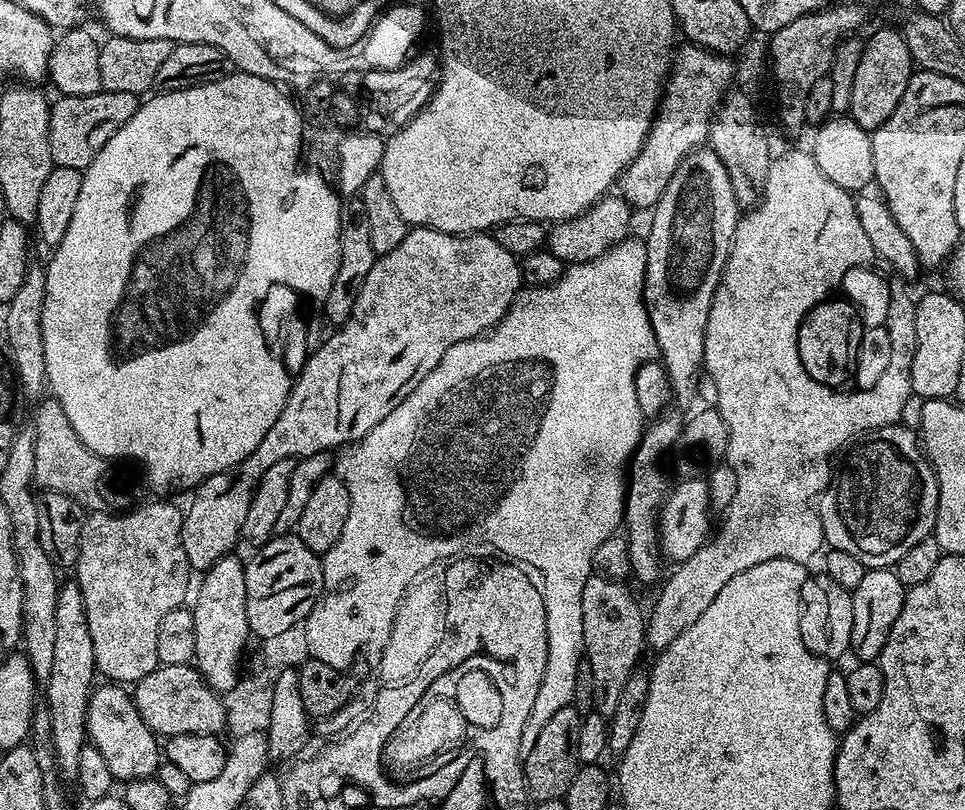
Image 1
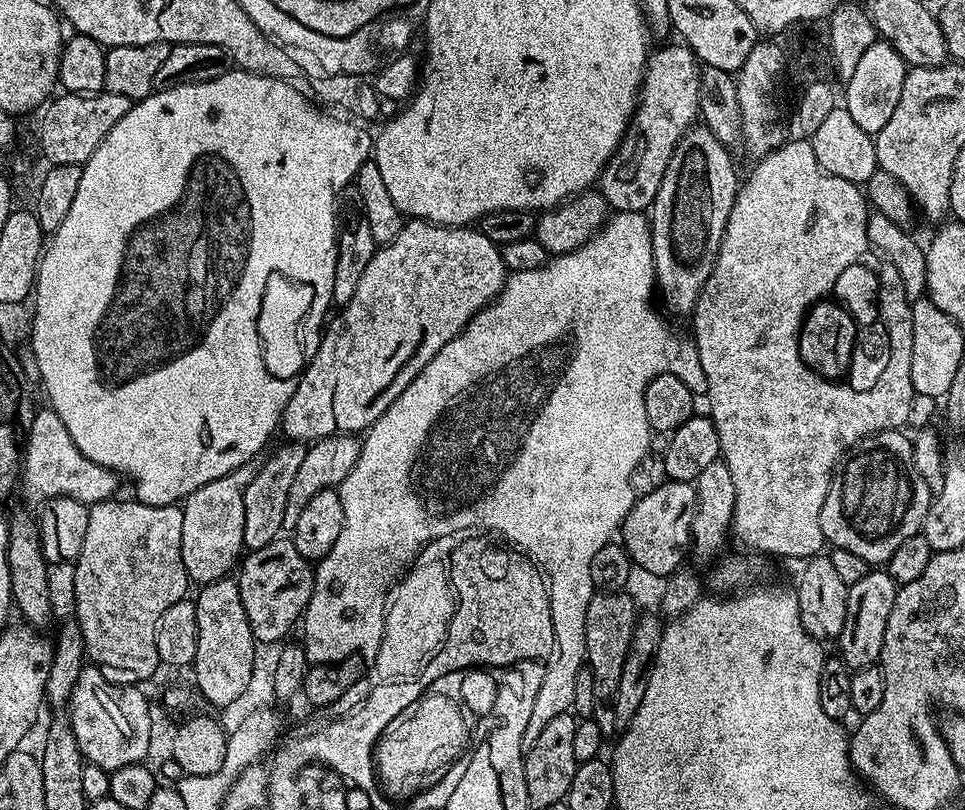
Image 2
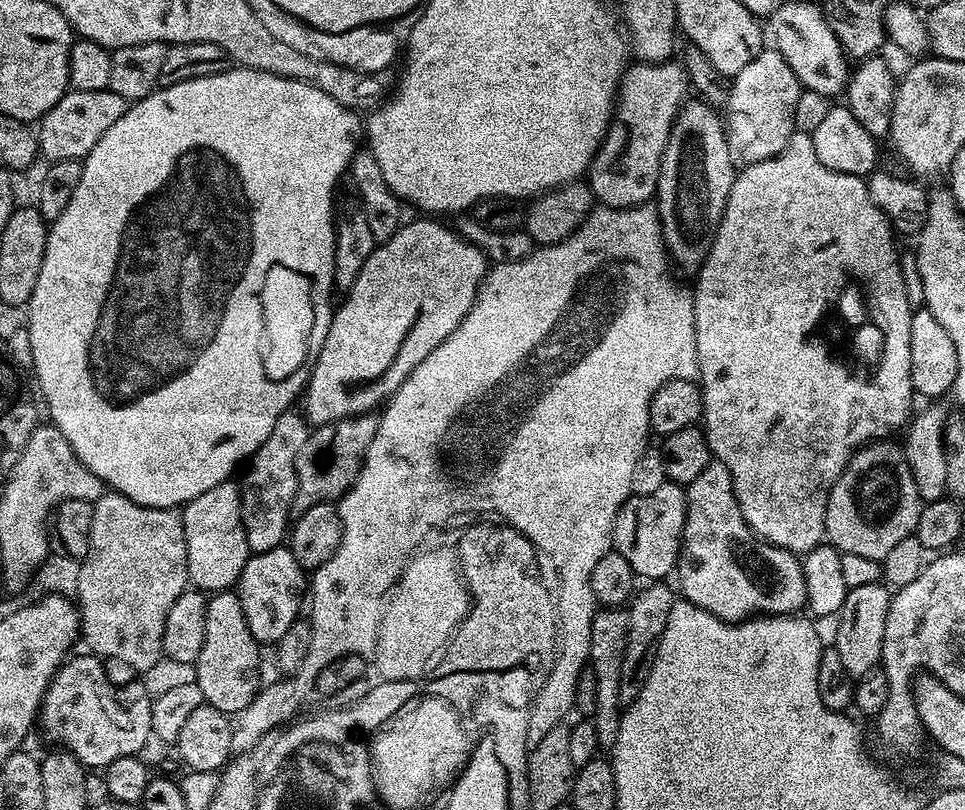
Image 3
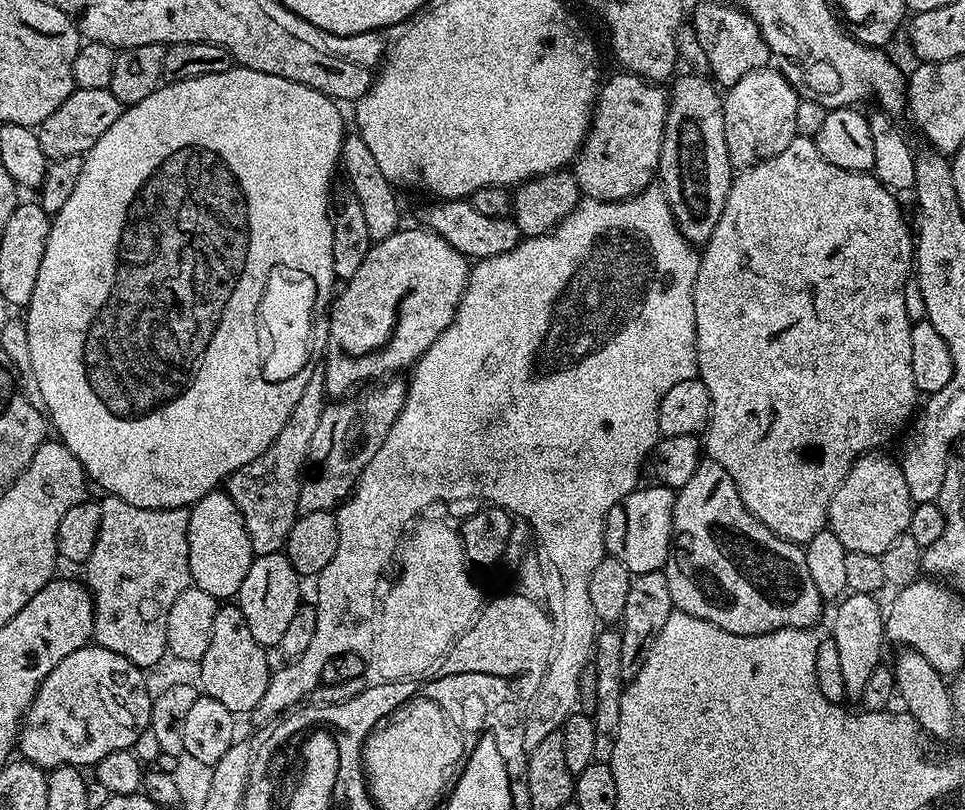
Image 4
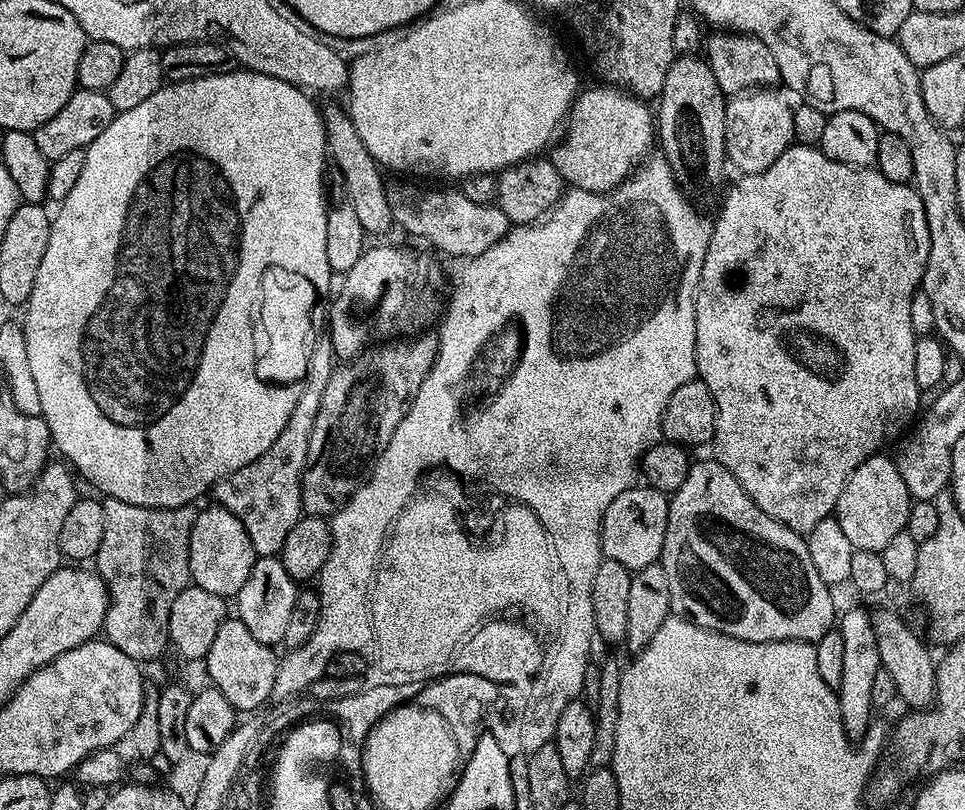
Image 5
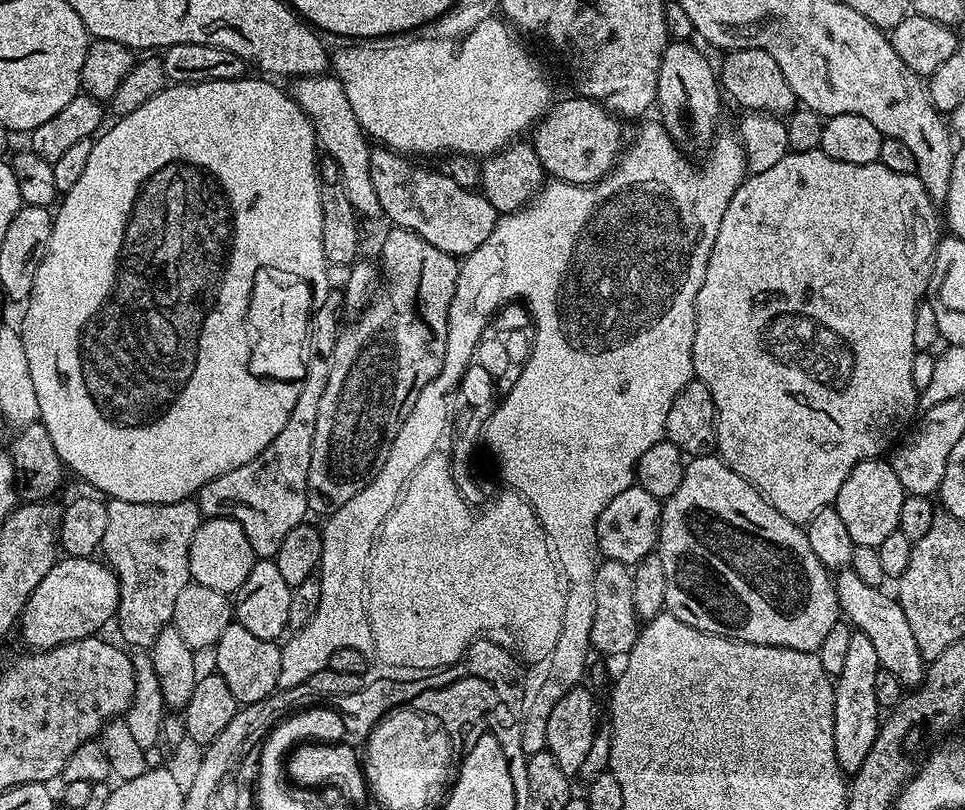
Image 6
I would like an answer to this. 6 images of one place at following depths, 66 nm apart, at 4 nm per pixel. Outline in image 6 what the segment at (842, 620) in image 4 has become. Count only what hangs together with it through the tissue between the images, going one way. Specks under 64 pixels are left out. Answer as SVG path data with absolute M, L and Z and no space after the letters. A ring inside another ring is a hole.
M858 630L853 631L842 674L834 680L834 750L845 774L854 773L862 766L866 754L870 754L870 746L874 746L874 738L878 738L882 710L878 698L874 698L874 678L878 678L880 668L878 653L870 638Z

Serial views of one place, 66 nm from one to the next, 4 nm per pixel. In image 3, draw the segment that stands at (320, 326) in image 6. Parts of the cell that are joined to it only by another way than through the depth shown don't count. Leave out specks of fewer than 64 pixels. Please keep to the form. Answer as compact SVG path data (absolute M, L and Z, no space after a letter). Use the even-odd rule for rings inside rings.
M289 410L274 422L270 438L262 442L260 449L247 461L243 469L244 480L240 484L240 505L246 530L246 542L253 553L281 547L290 528L292 503L298 486L296 463L302 446L306 446L310 425L299 411ZM297 412L297 413L296 413ZM248 468L248 469L247 469Z

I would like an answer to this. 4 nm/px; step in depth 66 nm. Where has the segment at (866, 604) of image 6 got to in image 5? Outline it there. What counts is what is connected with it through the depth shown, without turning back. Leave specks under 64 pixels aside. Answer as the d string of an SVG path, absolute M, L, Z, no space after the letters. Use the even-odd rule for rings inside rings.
M884 608L881 612L871 613L874 626L874 638L878 638L878 658L880 667L887 670L890 678L894 678L894 686L899 703L909 704L912 710L923 710L936 699L936 666L926 645L920 641L918 633L914 632L896 612Z

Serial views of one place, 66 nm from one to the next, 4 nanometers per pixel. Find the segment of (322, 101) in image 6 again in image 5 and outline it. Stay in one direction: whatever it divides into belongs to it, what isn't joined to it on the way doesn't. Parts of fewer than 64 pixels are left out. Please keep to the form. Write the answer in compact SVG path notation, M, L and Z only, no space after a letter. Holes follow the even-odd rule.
M332 104L322 112L324 118L324 128L328 131L328 156L336 163L336 168L340 171L339 179L342 181L346 194L350 198L350 202L354 202L354 211L358 213L358 219L362 221L362 230L369 237L380 236L376 238L384 238L391 228L394 228L392 219L392 211L390 210L390 202L388 201L388 187L385 173L382 171L376 159L370 154L370 150L366 150L366 146L362 142L362 138L358 138L358 130L354 130L354 122L352 117L348 115L343 107L340 108L336 104Z

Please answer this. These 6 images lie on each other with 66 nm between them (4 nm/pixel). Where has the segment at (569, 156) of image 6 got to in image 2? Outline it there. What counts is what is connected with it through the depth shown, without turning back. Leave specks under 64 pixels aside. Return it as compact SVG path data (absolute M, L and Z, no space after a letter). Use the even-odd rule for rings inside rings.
M675 42L669 48L660 48L651 53L648 66L644 70L644 81L640 84L640 95L636 102L636 113L632 123L624 133L622 142L616 148L615 154L608 159L606 166L600 171L598 191L603 194L613 213L643 212L652 207L658 194L658 186L662 186L662 178L666 174L666 166L670 166L670 158L688 129L697 123L700 116L700 74L702 65L688 45Z

